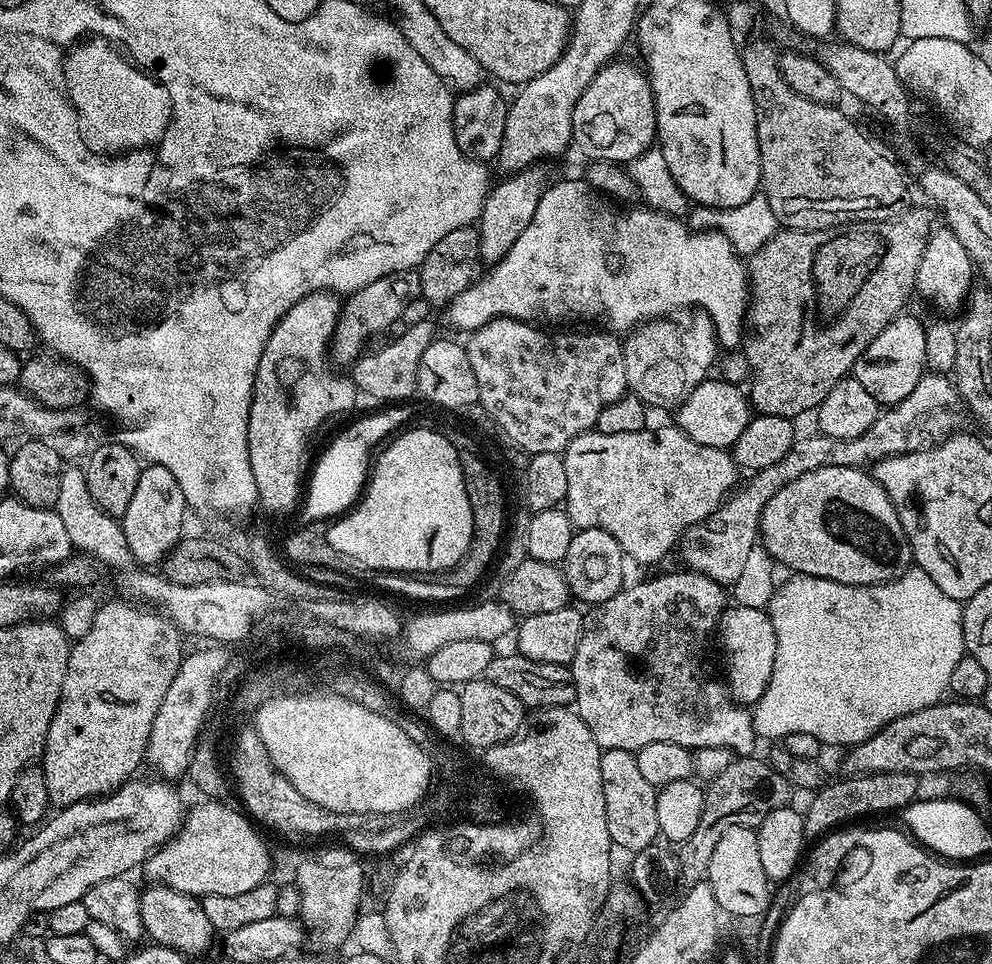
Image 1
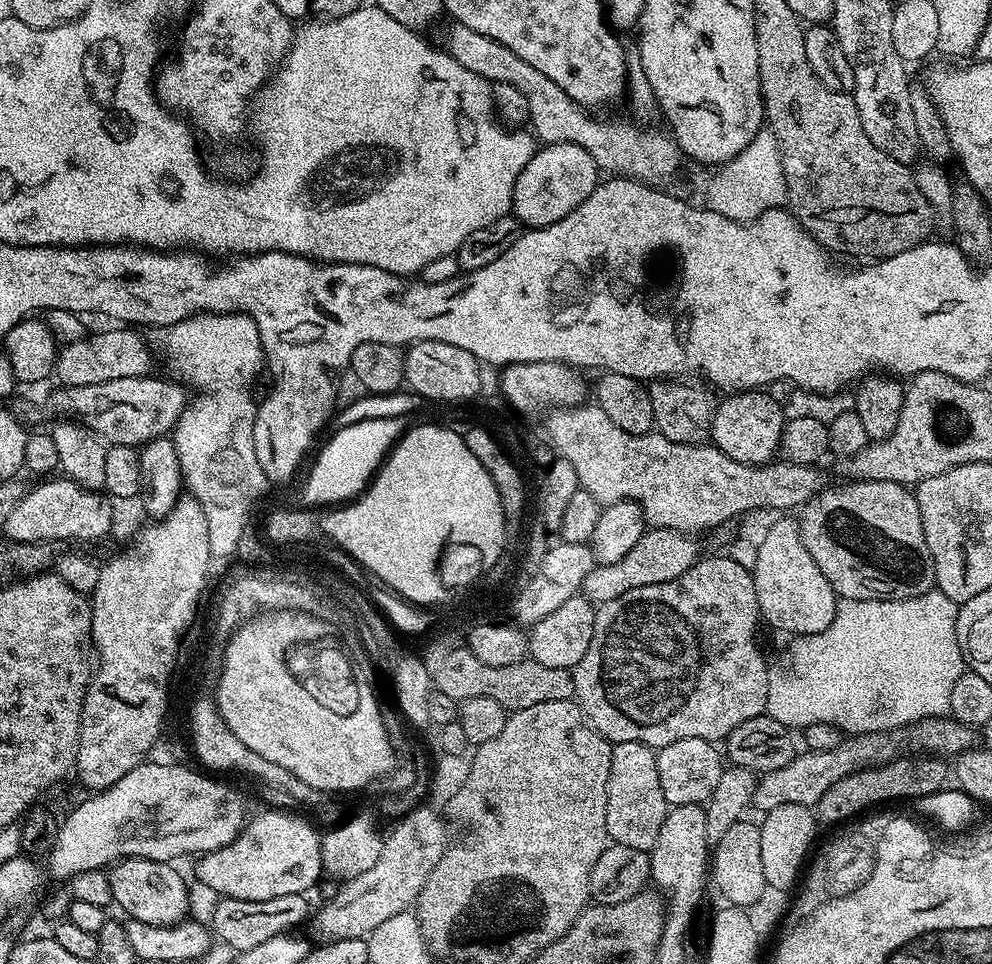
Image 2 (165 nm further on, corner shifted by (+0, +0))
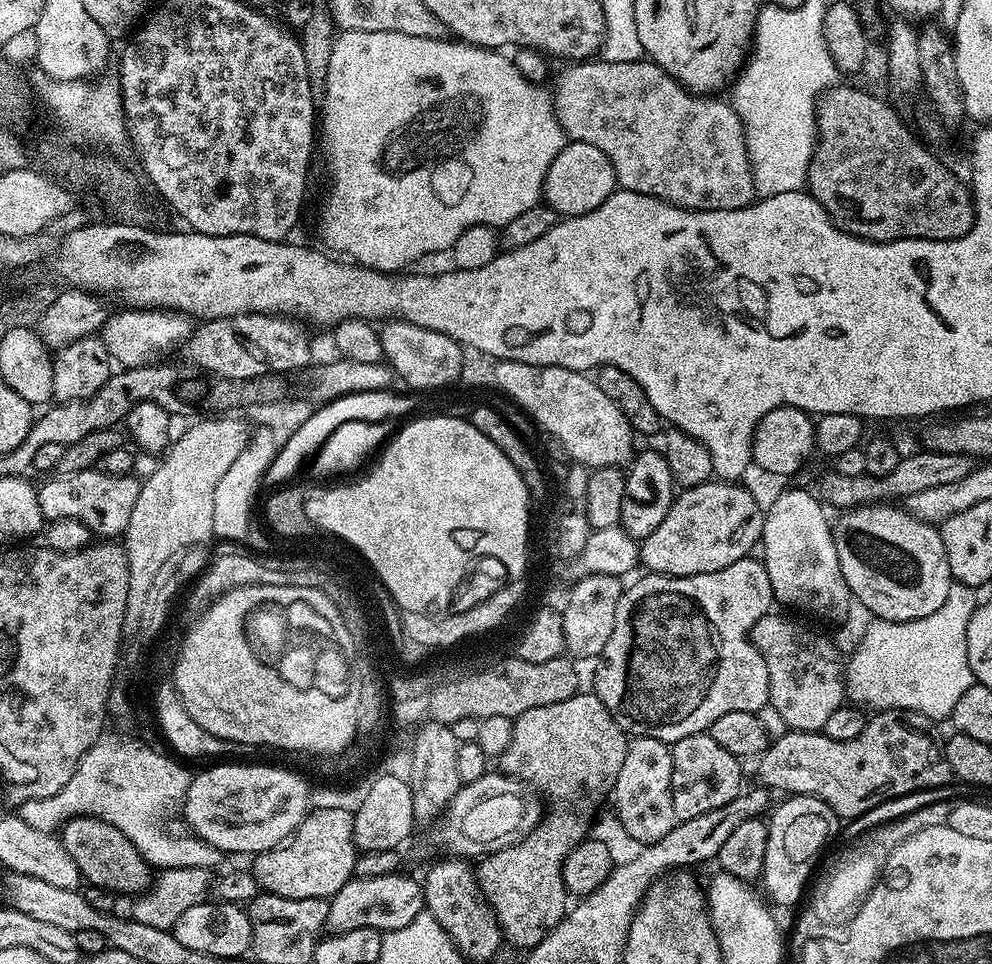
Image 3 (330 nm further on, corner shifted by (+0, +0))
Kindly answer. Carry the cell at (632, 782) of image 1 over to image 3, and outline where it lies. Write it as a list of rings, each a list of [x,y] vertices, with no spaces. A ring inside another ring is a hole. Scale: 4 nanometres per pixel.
[[[633,736],[628,741],[622,770],[618,770],[616,784],[612,787],[610,800],[616,803],[616,816],[624,832],[640,846],[650,846],[658,838],[666,838],[678,823],[674,814],[672,797],[672,749],[658,738]]]

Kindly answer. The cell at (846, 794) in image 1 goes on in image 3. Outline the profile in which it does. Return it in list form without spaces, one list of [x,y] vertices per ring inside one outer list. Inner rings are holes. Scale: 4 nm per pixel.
[[[885,708],[877,711],[869,719],[867,726],[851,742],[834,742],[826,738],[823,731],[794,732],[784,731],[769,743],[765,752],[761,752],[756,764],[756,776],[761,785],[769,790],[781,788],[784,794],[794,796],[813,796],[830,806],[833,817],[841,821],[853,820],[866,814],[874,806],[886,802],[895,796],[905,796],[911,792],[923,792],[930,788],[943,788],[953,779],[950,762],[946,762],[944,740],[936,733],[937,721],[926,714],[901,708]]]

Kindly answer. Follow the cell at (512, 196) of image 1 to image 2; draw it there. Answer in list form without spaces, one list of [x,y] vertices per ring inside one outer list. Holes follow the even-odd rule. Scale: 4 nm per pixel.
[[[550,144],[541,147],[526,162],[522,174],[514,182],[511,215],[520,221],[525,229],[541,228],[566,218],[570,210],[582,206],[586,198],[601,183],[602,176],[594,158],[582,146],[573,144]]]

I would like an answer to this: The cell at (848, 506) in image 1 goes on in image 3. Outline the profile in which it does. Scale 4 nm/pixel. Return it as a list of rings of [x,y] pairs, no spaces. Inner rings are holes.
[[[892,502],[866,504],[847,509],[831,525],[838,563],[855,603],[878,620],[910,622],[934,614],[950,586],[950,562],[937,525],[928,524]]]

